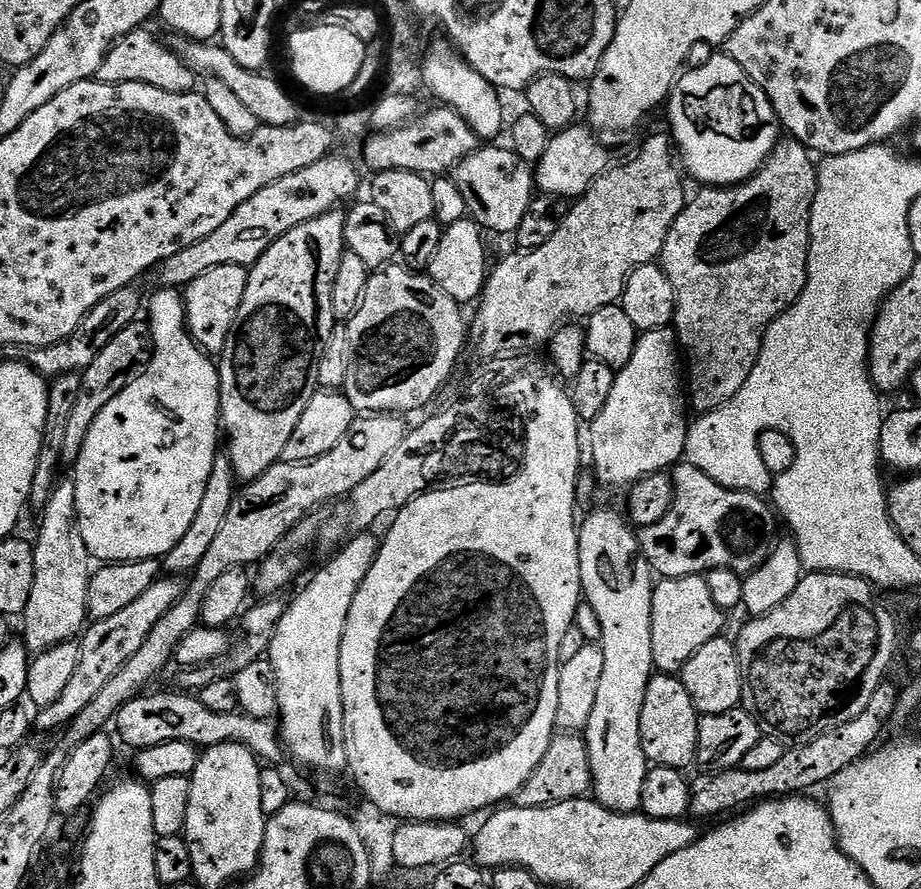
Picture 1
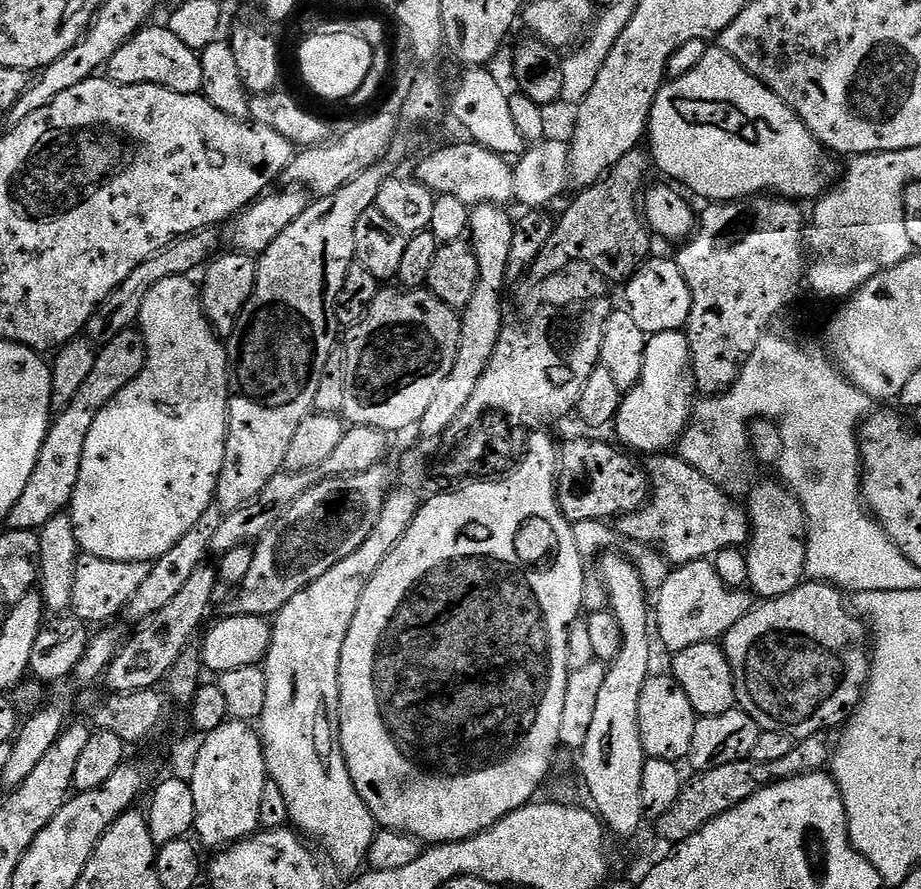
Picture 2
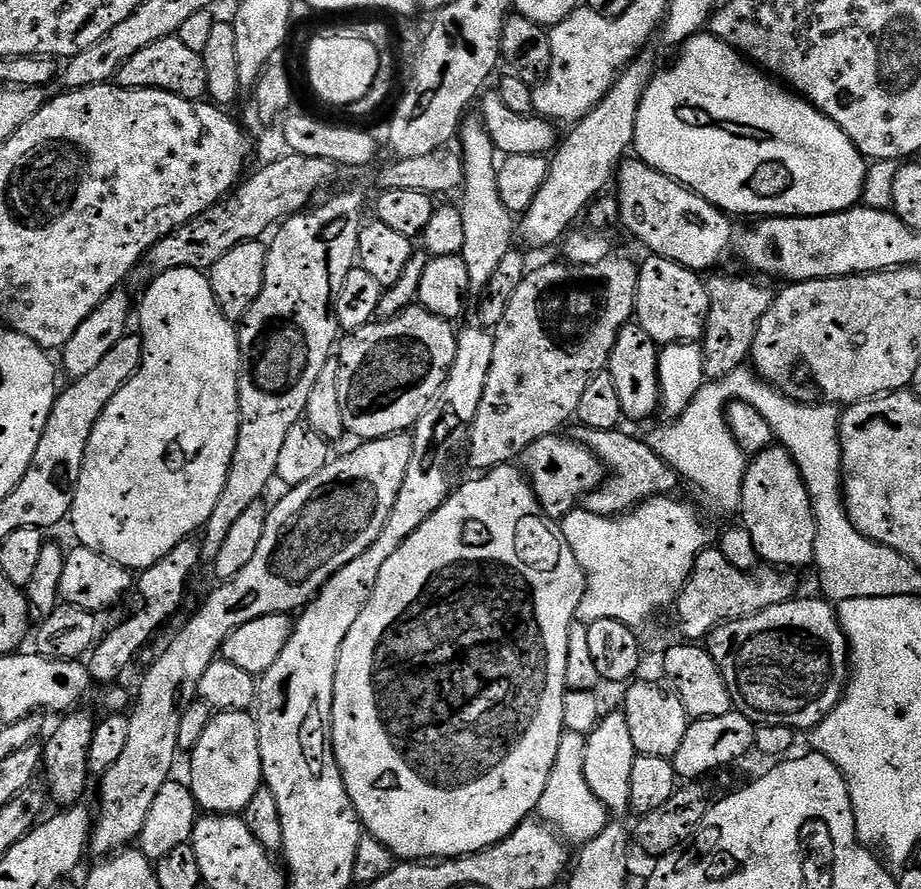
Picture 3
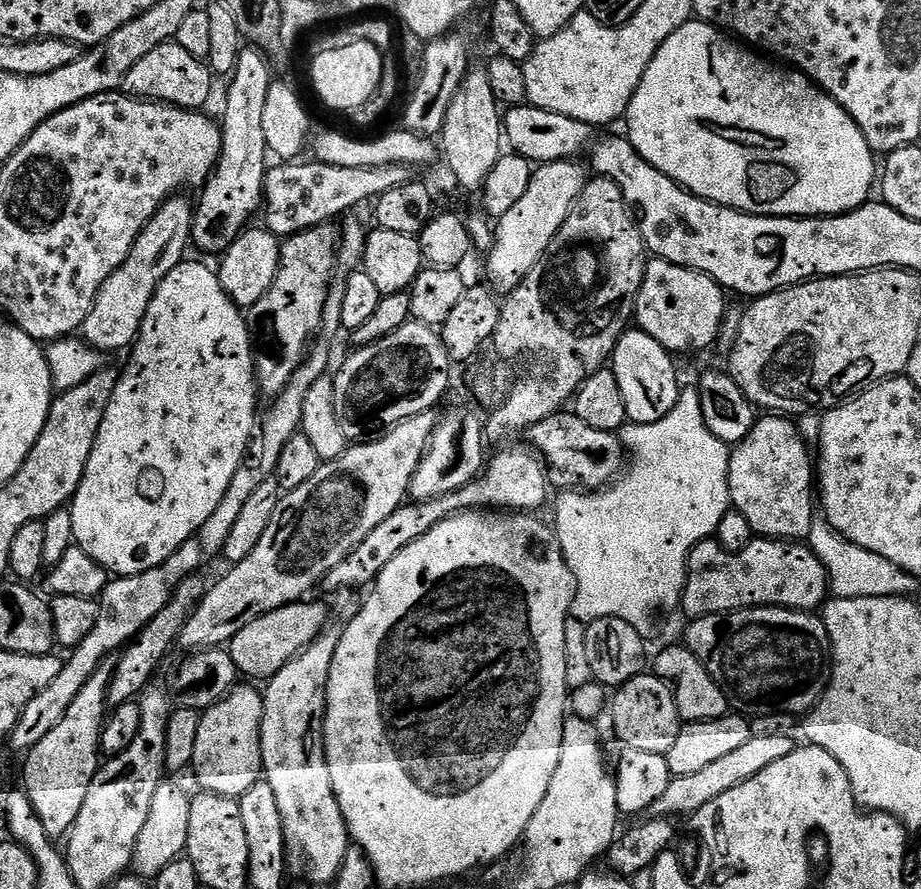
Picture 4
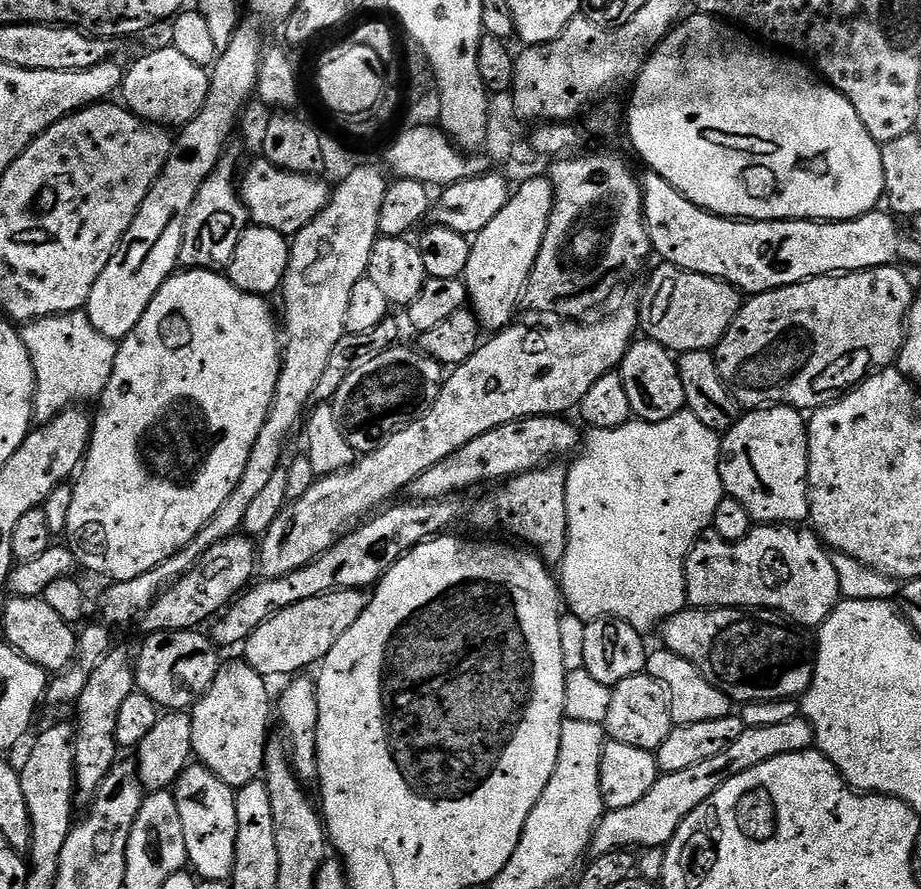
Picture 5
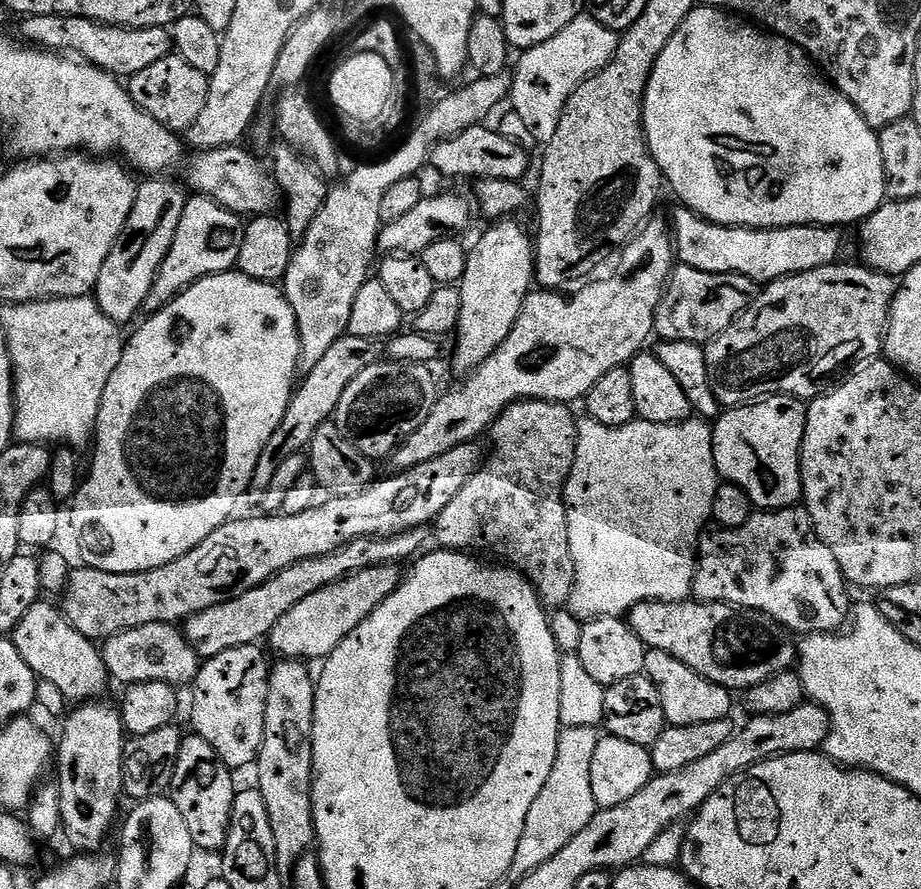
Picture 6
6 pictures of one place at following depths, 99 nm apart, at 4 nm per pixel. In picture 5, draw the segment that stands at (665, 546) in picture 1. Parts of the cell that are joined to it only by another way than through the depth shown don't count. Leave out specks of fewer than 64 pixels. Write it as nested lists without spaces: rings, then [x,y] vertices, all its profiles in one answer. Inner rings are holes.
[[[563,415],[528,416],[525,420],[506,422],[502,426],[494,426],[494,430],[486,430],[486,434],[478,434],[478,438],[466,442],[466,446],[462,446],[442,462],[418,474],[418,478],[414,478],[406,492],[407,495],[412,495],[409,497],[413,501],[440,500],[443,496],[455,496],[486,480],[500,482],[505,478],[520,476],[523,472],[545,467],[557,458],[564,458],[560,456],[566,455],[567,452],[575,453],[581,444],[582,432]]]

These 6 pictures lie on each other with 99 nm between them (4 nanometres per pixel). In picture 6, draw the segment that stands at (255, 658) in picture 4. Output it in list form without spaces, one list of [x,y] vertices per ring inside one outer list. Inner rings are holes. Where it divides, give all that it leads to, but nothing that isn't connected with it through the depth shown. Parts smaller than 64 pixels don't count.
[[[395,564],[370,566],[370,570],[358,570],[338,582],[330,582],[330,586],[322,586],[322,590],[310,594],[310,598],[302,598],[294,610],[278,618],[278,626],[274,626],[266,638],[267,647],[272,647],[277,657],[286,660],[323,661],[347,636],[354,634],[390,594],[394,594],[402,579],[400,571]]]

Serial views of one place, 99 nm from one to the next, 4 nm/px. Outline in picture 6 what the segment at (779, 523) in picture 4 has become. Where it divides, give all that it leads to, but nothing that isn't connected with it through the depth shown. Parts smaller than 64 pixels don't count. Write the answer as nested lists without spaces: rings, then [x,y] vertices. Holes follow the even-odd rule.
[[[769,396],[721,411],[712,424],[712,449],[719,479],[746,490],[757,509],[797,507],[804,494],[800,451],[807,421],[808,404],[793,396]]]

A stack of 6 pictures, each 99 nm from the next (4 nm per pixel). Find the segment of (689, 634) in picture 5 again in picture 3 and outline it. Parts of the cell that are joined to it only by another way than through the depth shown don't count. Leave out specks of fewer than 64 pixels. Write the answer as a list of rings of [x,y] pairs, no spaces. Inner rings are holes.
[[[793,598],[753,616],[720,624],[706,637],[708,652],[718,670],[722,670],[722,678],[726,678],[733,709],[750,718],[757,726],[777,724],[797,730],[811,730],[818,727],[826,714],[830,714],[830,710],[834,710],[844,697],[850,671],[850,653],[837,609],[824,598],[800,599]]]

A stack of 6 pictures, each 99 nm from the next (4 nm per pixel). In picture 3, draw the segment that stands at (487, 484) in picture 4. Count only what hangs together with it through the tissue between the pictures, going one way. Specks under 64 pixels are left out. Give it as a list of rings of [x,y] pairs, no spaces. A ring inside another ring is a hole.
[[[564,434],[538,438],[522,453],[528,459],[526,479],[536,495],[536,503],[544,515],[553,522],[563,521],[565,516],[577,511],[578,505],[592,492],[595,492],[606,479],[603,462],[585,444],[575,438],[567,440]]]

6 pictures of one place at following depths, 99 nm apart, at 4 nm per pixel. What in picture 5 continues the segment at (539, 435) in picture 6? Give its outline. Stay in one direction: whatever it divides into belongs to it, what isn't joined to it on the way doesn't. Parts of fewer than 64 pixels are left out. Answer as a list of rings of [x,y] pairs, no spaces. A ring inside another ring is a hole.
[[[553,462],[531,472],[523,472],[501,483],[489,496],[471,505],[466,520],[480,532],[505,532],[513,541],[527,546],[544,559],[549,566],[559,566],[564,561],[568,541],[566,518],[566,478],[568,468]]]

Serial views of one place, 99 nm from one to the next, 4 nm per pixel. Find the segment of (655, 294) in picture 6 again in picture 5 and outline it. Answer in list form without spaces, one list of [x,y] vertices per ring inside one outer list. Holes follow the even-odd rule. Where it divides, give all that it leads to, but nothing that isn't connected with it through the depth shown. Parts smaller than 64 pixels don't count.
[[[635,307],[620,308],[605,320],[596,320],[593,324],[556,322],[560,324],[544,328],[541,332],[520,323],[513,323],[489,335],[492,337],[489,340],[487,337],[469,360],[455,365],[441,384],[438,398],[423,416],[417,416],[404,425],[379,448],[363,453],[351,468],[317,478],[314,486],[310,486],[302,498],[285,504],[258,544],[258,564],[263,575],[271,578],[302,570],[302,566],[326,554],[326,550],[333,548],[341,536],[361,523],[369,513],[387,505],[395,492],[403,493],[414,478],[418,478],[418,474],[430,470],[430,466],[442,462],[466,446],[466,442],[478,438],[478,434],[486,434],[486,430],[494,430],[494,426],[502,426],[506,422],[525,420],[528,416],[559,416],[568,414],[571,408],[573,411],[582,398],[586,398],[586,390],[590,390],[590,386],[594,386],[602,374],[619,369],[628,348],[638,336],[638,312]]]

